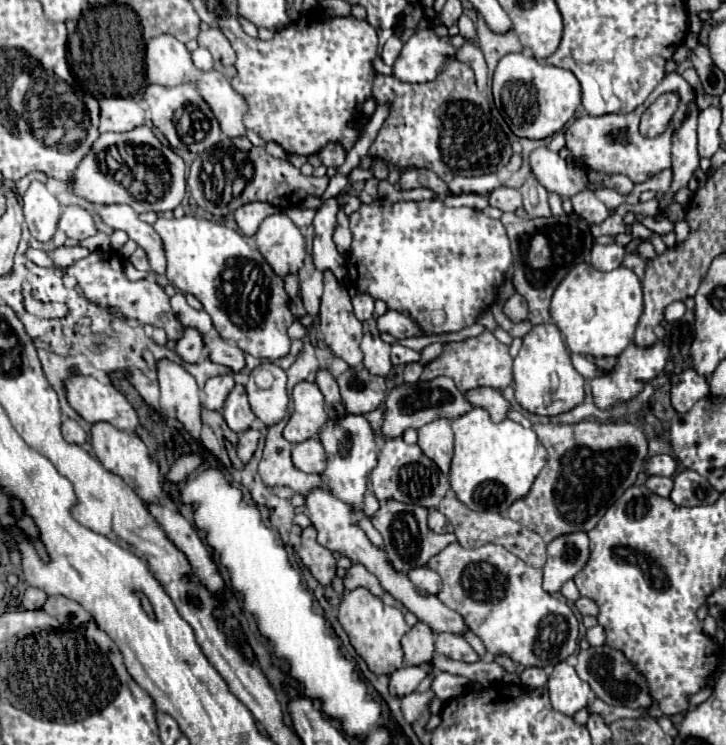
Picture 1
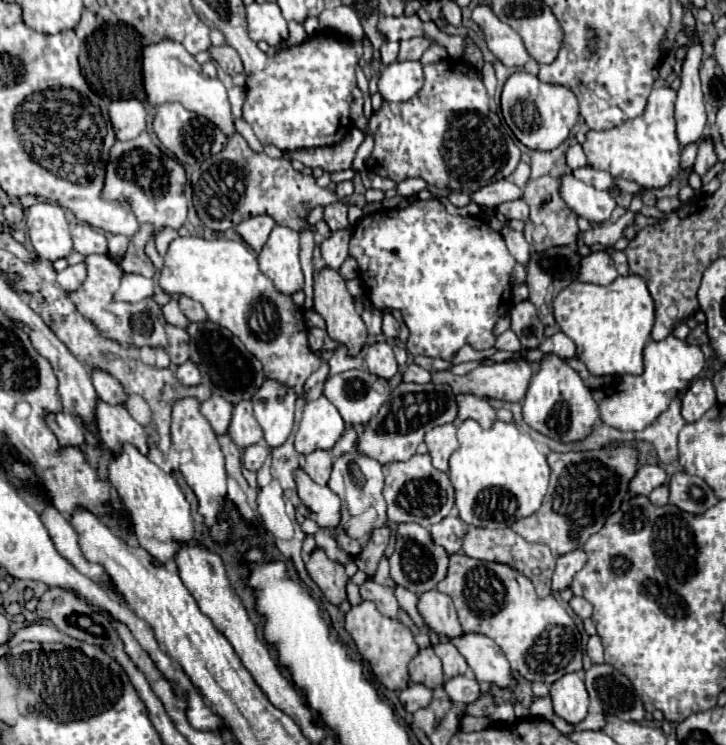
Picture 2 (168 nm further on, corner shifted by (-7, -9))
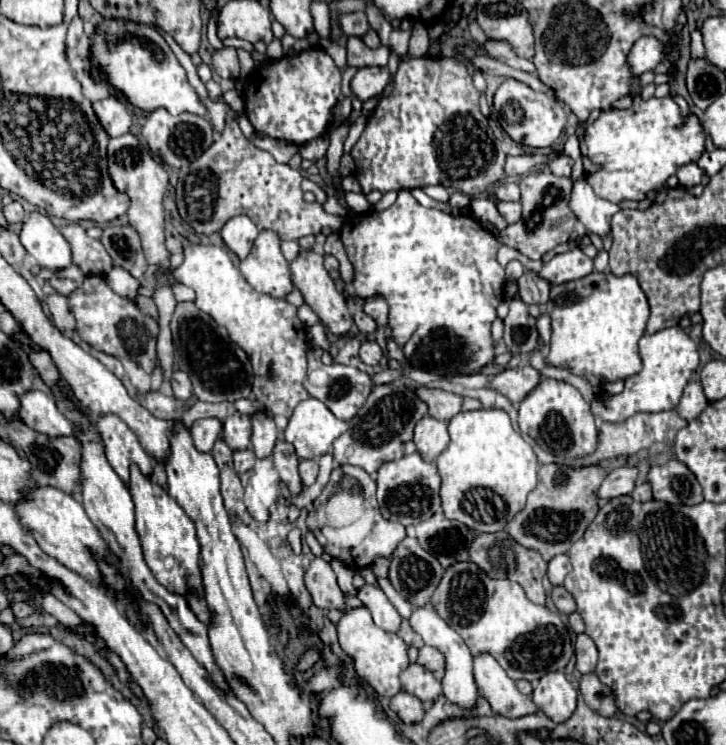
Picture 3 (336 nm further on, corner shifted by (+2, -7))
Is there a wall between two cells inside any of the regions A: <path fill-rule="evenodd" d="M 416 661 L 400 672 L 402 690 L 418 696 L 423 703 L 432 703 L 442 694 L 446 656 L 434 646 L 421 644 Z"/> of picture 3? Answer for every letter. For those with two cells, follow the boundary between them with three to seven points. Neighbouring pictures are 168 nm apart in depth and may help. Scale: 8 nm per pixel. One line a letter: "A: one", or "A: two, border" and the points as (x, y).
A: two, border (417, 662), (424, 665), (441, 681)

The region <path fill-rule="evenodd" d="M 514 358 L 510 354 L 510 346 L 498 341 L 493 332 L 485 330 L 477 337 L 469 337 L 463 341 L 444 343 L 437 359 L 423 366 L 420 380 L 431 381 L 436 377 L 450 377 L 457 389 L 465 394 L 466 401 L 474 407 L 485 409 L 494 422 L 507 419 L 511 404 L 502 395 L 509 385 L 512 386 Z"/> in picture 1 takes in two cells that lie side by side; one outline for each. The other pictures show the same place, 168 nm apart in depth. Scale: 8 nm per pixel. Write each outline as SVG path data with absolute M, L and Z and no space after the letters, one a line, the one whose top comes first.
M485 330L477 337L444 343L439 357L423 366L420 380L431 381L436 377L450 377L463 394L479 387L504 391L509 385L513 385L513 365L514 358L510 354L510 346L498 341L493 332Z
M479 387L478 389L470 389L464 393L466 401L469 401L474 407L485 409L494 422L500 422L507 419L507 413L511 408L511 404L502 395L502 392L492 387Z

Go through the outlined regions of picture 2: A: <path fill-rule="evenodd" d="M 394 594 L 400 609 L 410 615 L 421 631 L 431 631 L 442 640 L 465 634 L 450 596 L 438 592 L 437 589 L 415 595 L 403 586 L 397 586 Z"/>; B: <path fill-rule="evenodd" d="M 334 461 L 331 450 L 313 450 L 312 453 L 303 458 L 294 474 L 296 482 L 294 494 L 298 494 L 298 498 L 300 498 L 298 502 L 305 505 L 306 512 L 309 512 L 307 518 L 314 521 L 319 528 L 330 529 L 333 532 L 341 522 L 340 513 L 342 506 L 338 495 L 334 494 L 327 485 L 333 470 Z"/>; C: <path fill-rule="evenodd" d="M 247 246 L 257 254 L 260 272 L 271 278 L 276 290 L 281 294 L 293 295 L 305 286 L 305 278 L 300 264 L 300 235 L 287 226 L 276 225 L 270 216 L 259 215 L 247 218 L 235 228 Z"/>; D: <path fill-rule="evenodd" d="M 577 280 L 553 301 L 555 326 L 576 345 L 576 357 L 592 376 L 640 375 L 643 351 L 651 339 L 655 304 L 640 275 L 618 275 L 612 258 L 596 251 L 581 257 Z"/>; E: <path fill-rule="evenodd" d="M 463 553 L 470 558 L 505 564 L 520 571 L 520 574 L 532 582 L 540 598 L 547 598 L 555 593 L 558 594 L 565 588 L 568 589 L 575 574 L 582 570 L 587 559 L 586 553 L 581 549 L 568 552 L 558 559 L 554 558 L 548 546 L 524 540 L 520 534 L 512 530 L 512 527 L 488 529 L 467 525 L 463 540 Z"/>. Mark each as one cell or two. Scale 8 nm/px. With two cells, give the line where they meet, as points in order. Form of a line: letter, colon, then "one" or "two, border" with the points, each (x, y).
A: two, border (419, 595), (416, 609), (426, 629)
B: two, border (299, 466), (317, 483), (327, 485)
C: two, border (275, 224), (267, 239), (257, 254)
D: two, border (619, 275), (605, 285), (577, 280)
E: two, border (557, 559), (550, 579), (551, 588), (554, 593)

